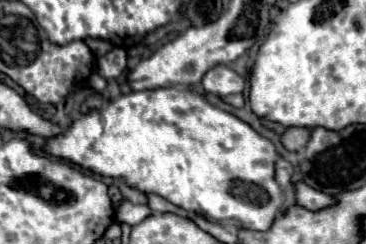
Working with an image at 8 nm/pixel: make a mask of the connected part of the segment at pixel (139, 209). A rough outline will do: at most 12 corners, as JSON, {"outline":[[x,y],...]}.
{"outline":[[123,199],[117,209],[117,221],[135,225],[153,211],[147,205],[135,205]]}

